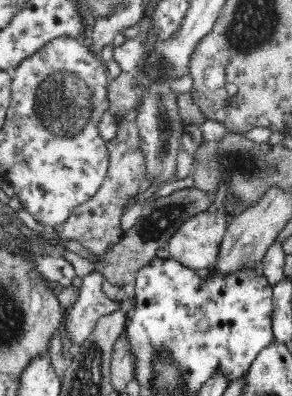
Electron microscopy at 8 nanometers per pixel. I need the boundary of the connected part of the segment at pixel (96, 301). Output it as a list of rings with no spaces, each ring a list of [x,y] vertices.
[[[92,271],[82,279],[80,296],[72,305],[72,308],[64,313],[64,326],[68,332],[68,338],[72,340],[72,355],[80,349],[81,343],[90,335],[96,322],[106,315],[115,312],[123,312],[130,315],[134,312],[136,302],[134,296],[127,301],[116,302],[108,299],[100,291],[100,287],[105,283],[105,276],[98,271]]]

